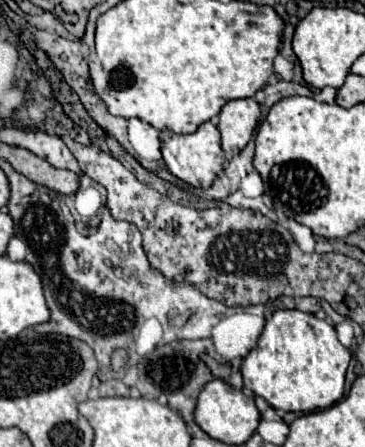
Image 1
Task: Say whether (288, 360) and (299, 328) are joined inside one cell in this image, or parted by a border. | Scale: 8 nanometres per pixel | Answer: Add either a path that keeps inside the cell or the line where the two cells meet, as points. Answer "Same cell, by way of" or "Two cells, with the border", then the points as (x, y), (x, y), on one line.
Same cell, by way of (290, 360)

